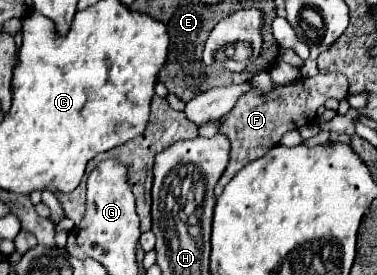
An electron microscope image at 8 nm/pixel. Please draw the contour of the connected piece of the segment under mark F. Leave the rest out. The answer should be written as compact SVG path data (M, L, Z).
M264 70L264 72L254 74L250 78L250 84L252 84L252 88L240 96L236 106L228 114L218 118L218 122L220 122L218 132L228 136L232 150L230 150L230 162L214 188L216 196L220 196L224 186L234 178L234 174L240 168L244 168L252 160L260 158L262 154L266 154L270 148L278 146L286 132L312 124L316 118L316 110L328 98L342 100L348 96L348 80L344 78L344 74L338 74L338 72L336 74L316 74L312 78L300 78L290 84L278 86L270 80L270 74Z

